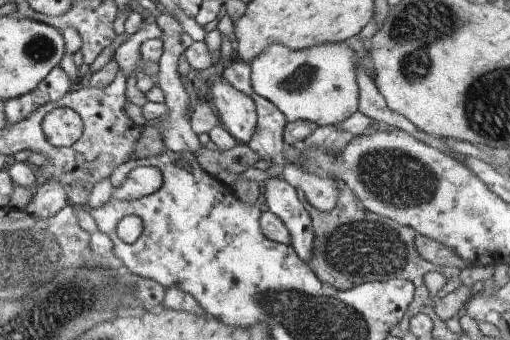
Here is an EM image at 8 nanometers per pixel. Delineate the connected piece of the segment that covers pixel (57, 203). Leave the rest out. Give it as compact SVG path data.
M47 180L44 185L36 189L32 199L22 211L37 220L45 220L54 217L68 203L70 201L63 185Z

